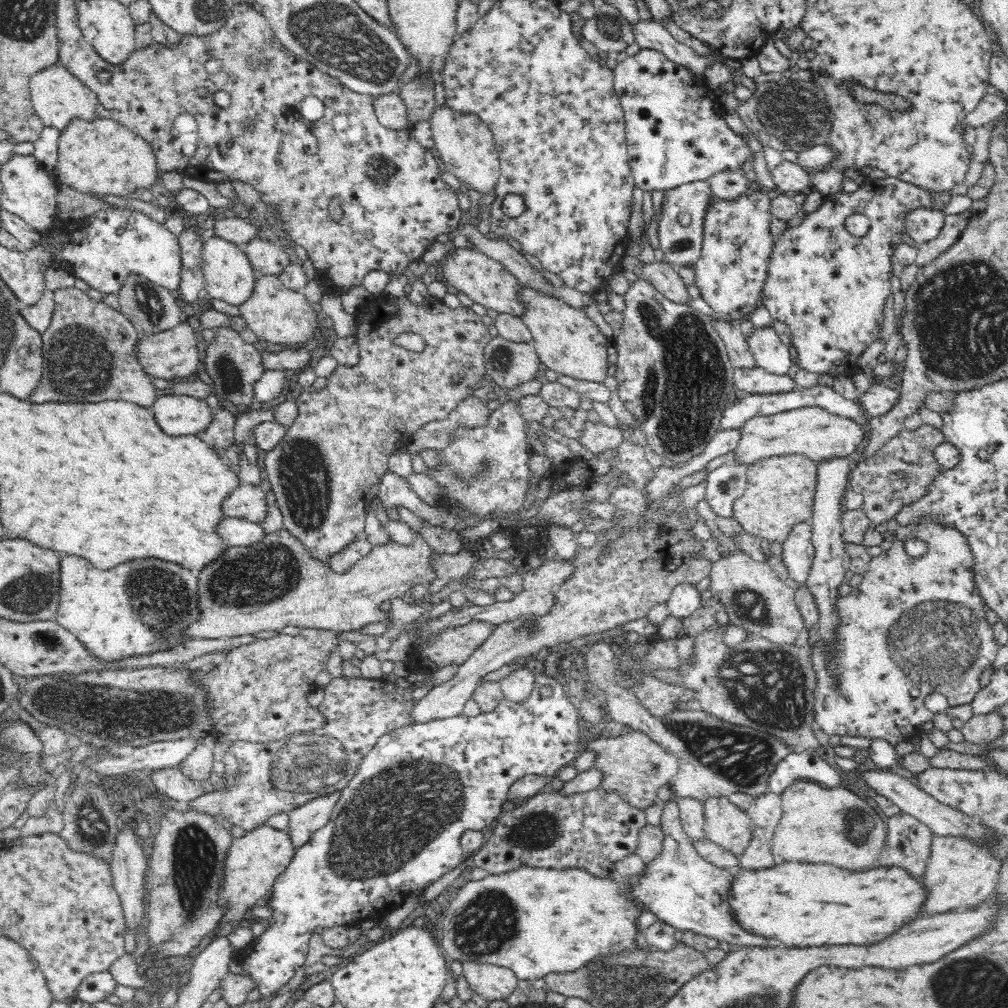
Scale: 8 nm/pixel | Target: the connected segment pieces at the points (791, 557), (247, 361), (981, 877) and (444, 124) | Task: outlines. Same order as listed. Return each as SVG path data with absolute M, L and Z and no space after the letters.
M812 520L795 524L782 543L783 562L789 573L789 578L804 584L810 576L816 549L812 544Z
M220 324L214 329L214 337L207 343L205 352L204 366L208 378L212 380L213 394L244 406L254 402L254 383L265 374L265 371L262 369L261 353L240 337L240 331L230 324Z
M935 836L924 874L919 879L926 898L922 902L920 914L936 916L944 912L974 910L994 896L1001 873L1001 864L994 860L988 849L980 849L958 837Z
M444 104L434 109L429 123L436 155L443 169L454 174L465 190L474 188L486 194L494 190L500 174L499 152L492 131L480 115L458 112Z

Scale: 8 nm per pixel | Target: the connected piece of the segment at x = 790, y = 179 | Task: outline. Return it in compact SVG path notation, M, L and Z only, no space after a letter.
M782 160L771 170L771 178L781 194L794 195L811 187L812 174L804 172L794 162Z

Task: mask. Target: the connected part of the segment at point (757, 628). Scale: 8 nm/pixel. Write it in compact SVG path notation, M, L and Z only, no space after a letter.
M742 549L722 554L711 564L709 591L717 598L717 604L724 606L731 624L744 627L750 636L767 638L776 644L790 644L804 629L795 601L795 591L782 581L769 563L753 560Z

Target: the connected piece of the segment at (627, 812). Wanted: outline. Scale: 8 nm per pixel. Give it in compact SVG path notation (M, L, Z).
M545 789L525 798L514 810L500 814L494 825L486 832L485 846L469 855L468 862L473 868L482 868L489 874L504 874L530 866L554 870L579 868L596 878L608 878L617 860L637 852L638 831L645 825L646 820L642 811L632 808L613 792L595 789L572 796L562 796L558 792Z

